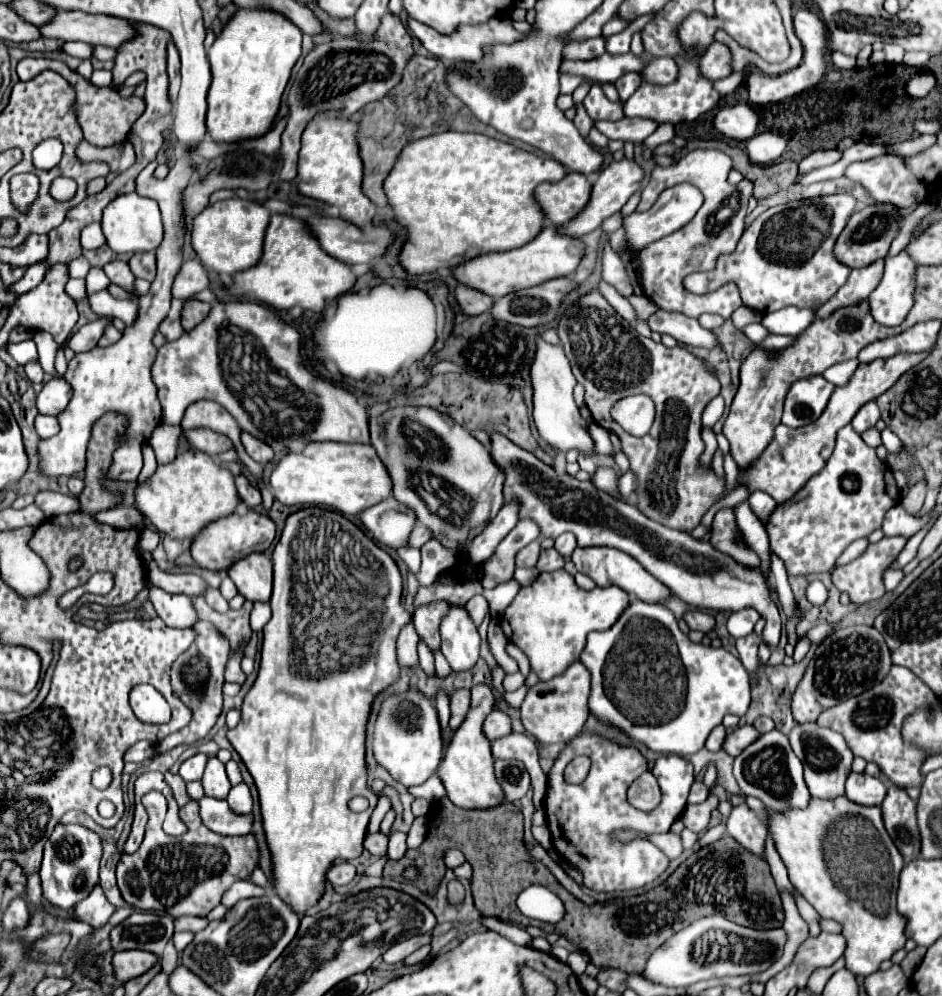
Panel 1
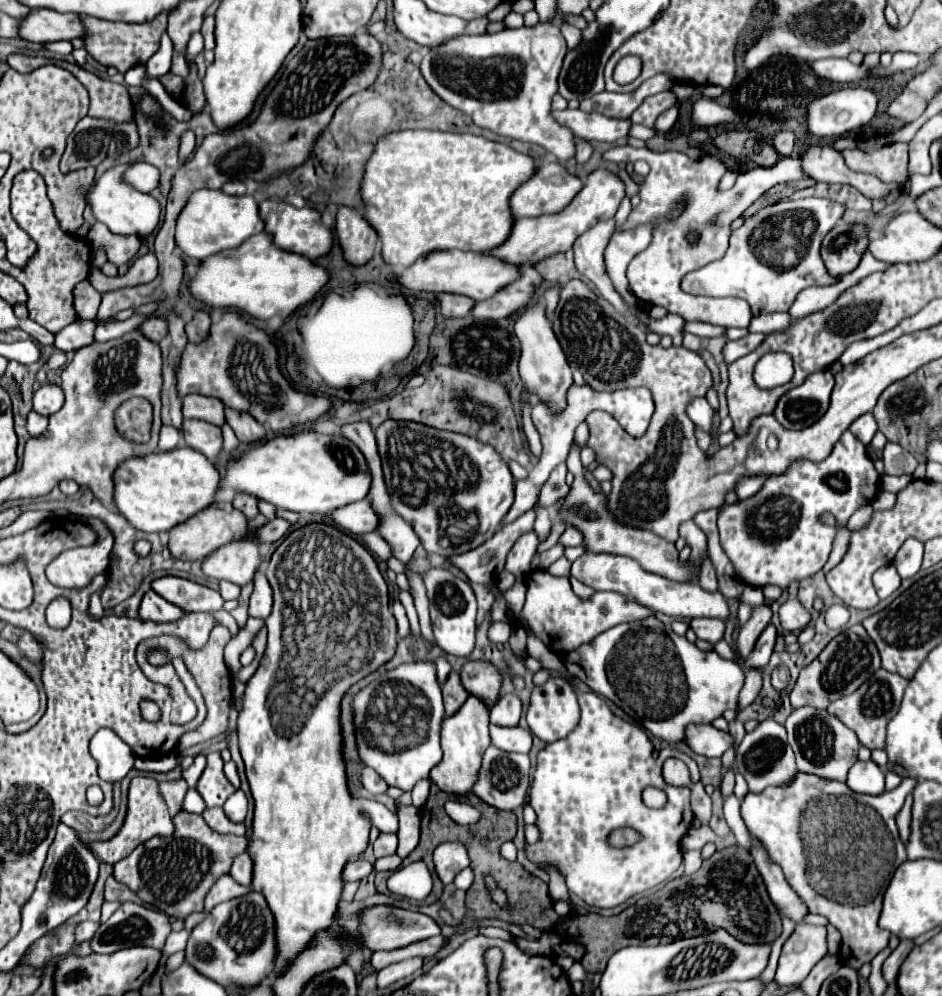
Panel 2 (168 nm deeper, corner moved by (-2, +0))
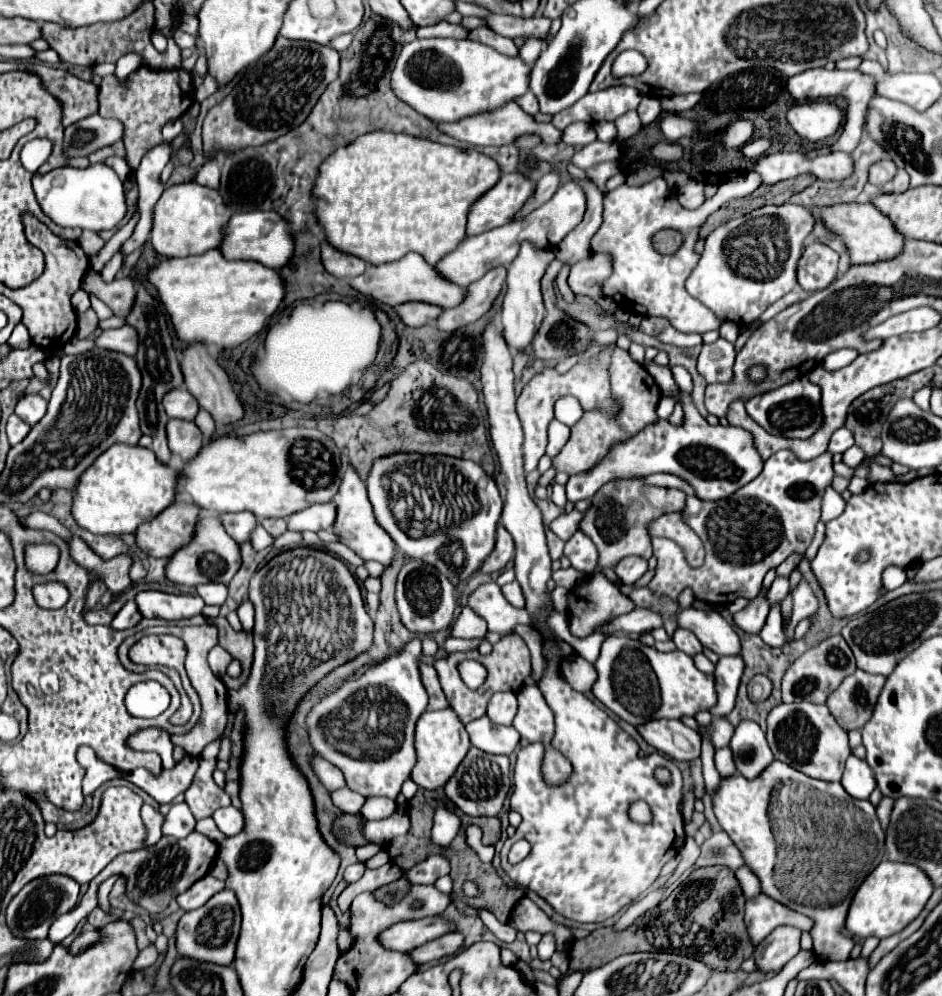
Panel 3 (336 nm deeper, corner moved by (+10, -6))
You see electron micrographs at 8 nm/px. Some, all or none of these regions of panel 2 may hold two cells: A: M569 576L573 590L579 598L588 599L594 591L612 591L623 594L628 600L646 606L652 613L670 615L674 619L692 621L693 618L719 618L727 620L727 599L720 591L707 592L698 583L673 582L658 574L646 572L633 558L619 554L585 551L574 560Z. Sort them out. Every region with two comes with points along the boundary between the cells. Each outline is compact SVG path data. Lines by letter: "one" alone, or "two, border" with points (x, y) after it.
A: two, border (571, 575), (583, 582), (594, 590)

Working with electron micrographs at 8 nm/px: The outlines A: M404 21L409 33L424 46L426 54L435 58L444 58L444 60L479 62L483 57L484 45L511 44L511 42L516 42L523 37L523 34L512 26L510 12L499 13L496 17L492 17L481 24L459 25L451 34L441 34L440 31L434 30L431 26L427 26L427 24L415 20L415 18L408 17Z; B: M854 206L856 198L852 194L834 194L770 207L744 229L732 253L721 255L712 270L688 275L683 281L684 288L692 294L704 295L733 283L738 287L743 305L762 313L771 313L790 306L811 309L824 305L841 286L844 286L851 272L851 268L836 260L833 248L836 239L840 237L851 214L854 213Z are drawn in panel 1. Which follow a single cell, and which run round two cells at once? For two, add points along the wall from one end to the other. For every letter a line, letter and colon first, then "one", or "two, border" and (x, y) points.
A: one
B: one

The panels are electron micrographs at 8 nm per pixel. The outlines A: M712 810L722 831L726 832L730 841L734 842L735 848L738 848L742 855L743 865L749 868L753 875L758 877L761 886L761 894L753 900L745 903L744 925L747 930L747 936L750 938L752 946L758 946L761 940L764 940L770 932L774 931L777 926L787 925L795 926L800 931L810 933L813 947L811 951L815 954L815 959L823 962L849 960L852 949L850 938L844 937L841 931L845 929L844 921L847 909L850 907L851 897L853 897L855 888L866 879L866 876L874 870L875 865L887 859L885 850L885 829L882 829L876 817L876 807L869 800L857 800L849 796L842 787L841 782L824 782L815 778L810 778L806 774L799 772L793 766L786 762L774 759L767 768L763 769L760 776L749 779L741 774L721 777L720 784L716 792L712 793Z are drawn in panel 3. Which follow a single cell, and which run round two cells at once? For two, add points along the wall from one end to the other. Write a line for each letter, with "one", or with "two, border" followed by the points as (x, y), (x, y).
A: two, border (761, 893), (807, 915), (814, 923), (810, 933)

